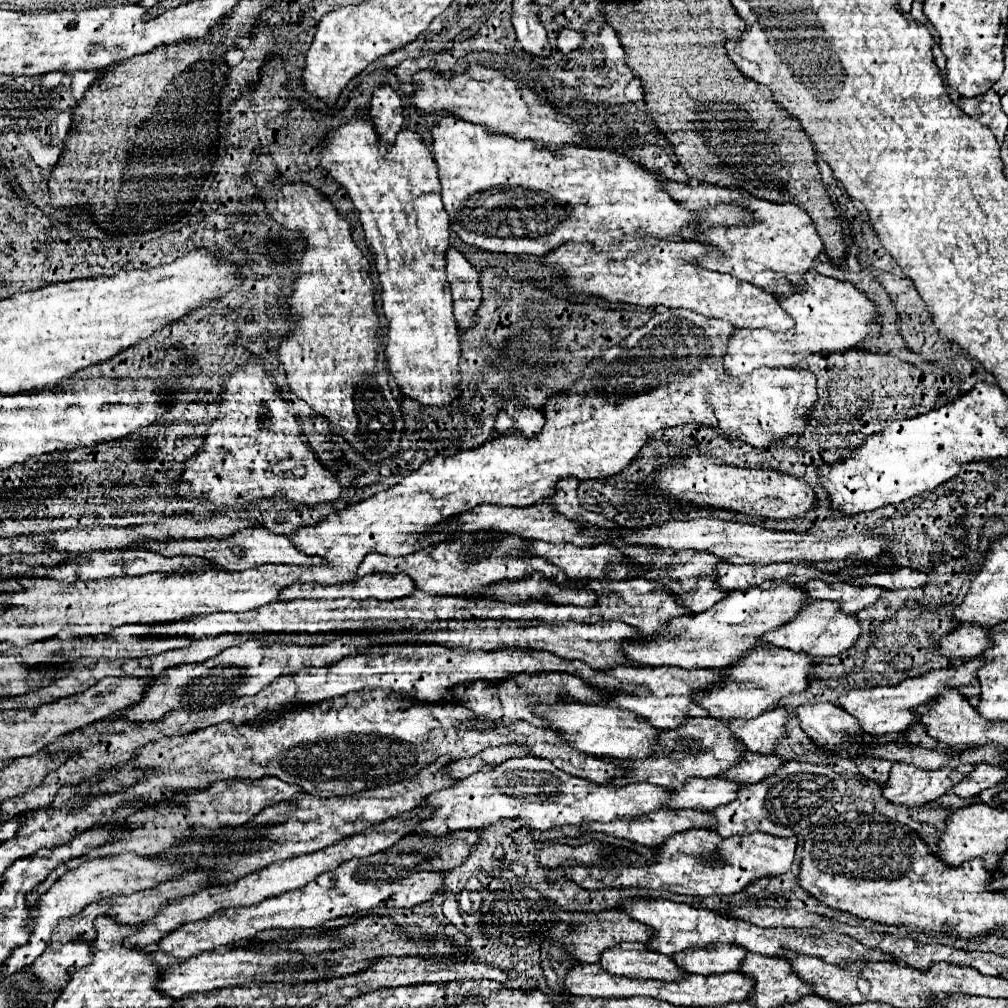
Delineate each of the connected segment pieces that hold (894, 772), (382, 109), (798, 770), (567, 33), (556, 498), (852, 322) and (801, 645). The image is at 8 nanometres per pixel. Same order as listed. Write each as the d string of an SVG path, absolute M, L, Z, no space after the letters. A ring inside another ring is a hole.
M893 764L889 780L883 786L883 796L895 804L905 806L923 806L943 794L949 794L953 786L973 770L973 764L963 764L957 768L941 770L923 770L915 764Z
M389 84L375 88L371 100L371 116L381 138L381 148L385 150L395 140L395 134L403 128L401 96Z
M783 762L781 768L769 776L769 780L761 780L761 784L741 786L737 800L713 810L717 824L711 828L719 836L743 836L753 832L765 832L773 836L797 836L801 830L819 822L845 794L845 780L835 774L825 764L811 762Z
M562 29L557 38L557 47L567 54L577 49L577 31L570 29Z
M573 478L559 480L555 494L549 496L547 500L563 516L569 516L572 521L578 524L585 524L586 522L583 520L585 512L583 512L583 506L579 503L579 500L577 500L577 486L579 486L579 480L573 480Z
M809 272L807 276L789 276L789 280L797 286L797 294L789 298L779 298L781 306L789 316L793 316L795 326L787 332L771 332L771 330L739 330L731 336L725 350L725 368L731 376L749 374L751 368L759 366L795 366L805 360L809 354L817 354L821 350L841 352L851 350L869 336L871 324L877 320L877 304L869 300L869 296L857 290L847 280L837 280L821 274Z
M821 600L821 602L807 604L801 610L801 614L793 618L789 624L783 624L781 628L761 636L761 642L787 648L793 652L807 652L811 656L837 656L849 650L851 646L855 646L859 634L861 634L861 624L855 616L841 612L837 602Z

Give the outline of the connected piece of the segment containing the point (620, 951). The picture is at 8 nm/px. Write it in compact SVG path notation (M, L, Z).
M623 942L617 948L605 950L599 964L609 974L627 978L655 978L677 982L683 980L683 976L689 976L687 972L681 972L677 964L673 964L671 956L657 954L637 942Z

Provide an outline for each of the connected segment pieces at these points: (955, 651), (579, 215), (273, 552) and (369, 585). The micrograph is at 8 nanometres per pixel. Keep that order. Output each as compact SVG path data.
M961 626L951 634L943 636L939 642L939 652L943 656L955 658L975 658L989 646L989 630L981 626Z
M445 116L445 118L441 118L435 126L433 126L433 130L431 130L431 134L433 134L433 158L435 158L435 162L437 162L437 166L439 166L439 180L441 180L441 186L443 186L443 206L445 206L445 210L447 210L447 214L449 214L449 218L451 218L451 228L453 228L453 232L457 232L457 236L463 240L463 242L467 242L467 244L471 244L471 246L477 246L477 248L481 248L481 250L489 250L489 252L507 252L507 254L535 254L535 256L545 256L545 254L549 254L553 248L559 248L561 244L567 244L567 242L593 242L593 244L597 244L597 246L601 246L601 250L605 250L605 256L611 256L613 260L625 260L625 258L633 258L633 256L637 256L639 252L641 252L641 246L645 246L645 242L647 240L671 240L671 242L696 242L696 241L686 241L681 237L681 232L685 230L685 228L689 228L691 224L699 230L699 232L703 232L703 230L707 230L707 228L733 228L733 226L741 226L741 224L753 224L753 212L745 212L739 204L717 204L717 206L713 206L713 208L705 208L705 210L697 210L697 212L691 212L691 210L687 210L685 208L685 204L677 204L677 200L673 200L661 186L659 186L659 180L655 178L655 174L651 172L651 170L647 170L645 166L641 166L639 162L633 162L633 160L629 160L627 156L623 156L623 154L617 154L615 150L603 150L603 148L589 148L589 146L563 146L563 148L557 148L557 150L553 150L553 148L547 148L547 146L543 146L543 148L539 148L533 140L515 140L515 138L511 138L511 136L507 136L507 134L491 134L485 126L481 126L481 124L471 124L471 122L463 122L463 120L459 120L459 118L453 118L453 116Z
M249 528L245 532L237 532L227 540L171 540L171 542L151 542L147 550L159 552L163 556L179 556L179 554L193 554L193 556L203 556L225 570L247 570L247 568L257 568L261 564L295 564L295 566L321 566L325 560L321 556L305 556L301 550L293 546L293 542L287 536L273 534L267 528Z
M371 574L349 584L343 584L343 594L365 600L369 596L377 600L397 600L405 598L415 590L413 580L405 574L389 576L389 574Z

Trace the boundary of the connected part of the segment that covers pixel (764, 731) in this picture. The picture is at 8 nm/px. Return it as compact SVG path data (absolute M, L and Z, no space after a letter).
M773 708L757 718L727 720L733 736L739 738L751 752L775 752L777 742L785 736L789 712L785 708Z

